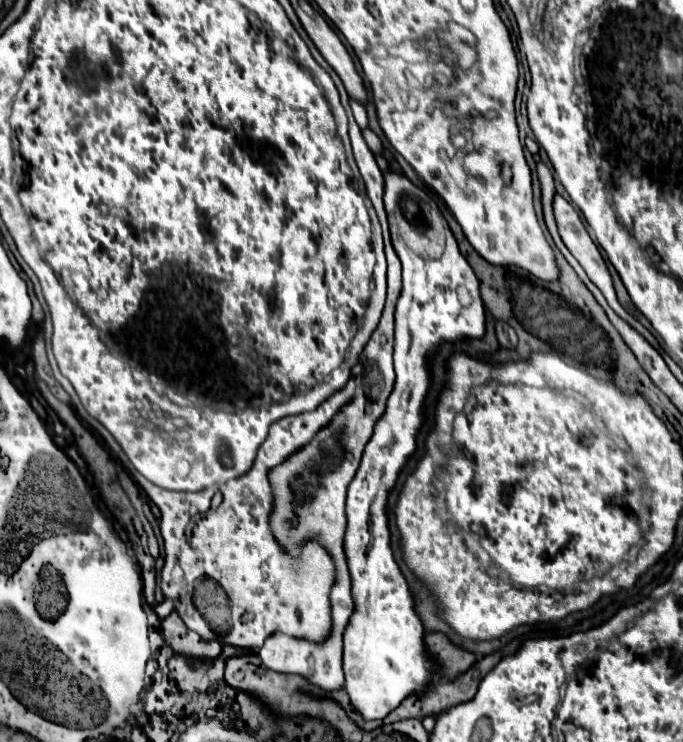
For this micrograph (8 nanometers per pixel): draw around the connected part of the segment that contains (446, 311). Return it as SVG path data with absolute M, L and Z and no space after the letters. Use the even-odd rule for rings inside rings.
M392 239L394 251L402 261L402 293L396 305L396 345L394 345L394 369L396 369L396 385L388 399L388 407L384 415L378 419L374 427L374 435L368 441L360 471L348 487L346 499L346 555L348 567L352 571L352 593L356 595L356 615L352 615L352 623L344 633L344 675L346 675L346 693L350 697L350 705L356 713L362 715L364 721L384 719L390 711L394 711L396 703L400 705L410 695L428 693L434 685L434 675L442 671L442 665L432 659L424 645L424 623L416 613L416 599L410 591L406 577L402 575L394 551L390 545L390 529L388 529L388 495L392 493L400 471L408 463L408 457L416 453L416 437L426 419L426 401L424 395L430 387L430 359L438 353L440 341L462 341L462 339L482 339L486 335L486 309L480 297L480 283L468 267L468 261L462 257L456 239L446 239L446 249L440 259L422 259L416 255L404 239ZM464 285L472 293L472 303L462 307L456 295L456 287ZM408 407L424 407L424 413L410 411Z

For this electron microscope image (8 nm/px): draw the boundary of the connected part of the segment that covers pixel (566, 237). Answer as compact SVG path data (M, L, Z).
M556 195L554 197L554 215L556 215L556 223L558 223L558 231L560 231L560 237L562 237L562 241L564 243L568 243L568 251L578 259L578 263L582 265L582 269L586 271L586 275L590 277L590 281L602 291L602 295L606 297L606 301L608 301L608 305L612 307L612 311L614 313L618 313L628 325L632 325L640 335L644 335L644 339L648 339L648 343L652 343L652 347L662 347L658 341L656 341L656 337L642 325L642 323L638 323L620 303L618 303L618 299L616 299L616 291L614 291L614 285L612 285L612 277L610 277L610 273L608 273L608 267L606 267L606 263L604 263L604 259L602 259L602 255L600 255L600 251L598 251L598 247L594 245L594 241L590 239L590 235L588 235L588 231L586 231L586 227L582 225L582 219L580 219L580 215L574 211L574 207L564 199L564 197L560 197L560 195Z

